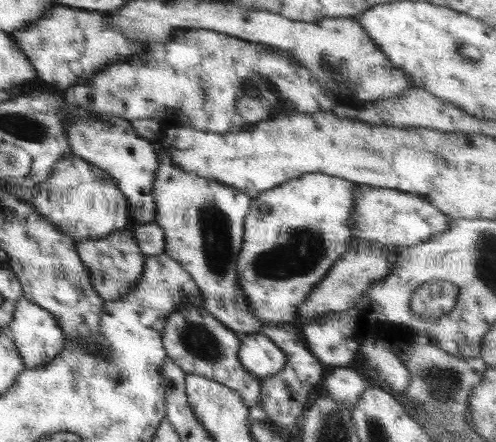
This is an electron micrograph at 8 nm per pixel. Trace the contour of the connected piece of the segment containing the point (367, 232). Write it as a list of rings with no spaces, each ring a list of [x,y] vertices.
[[[354,184],[354,212],[350,214],[350,221],[352,221],[355,242],[374,241],[392,249],[398,246],[418,245],[448,231],[452,220],[452,217],[442,213],[431,202],[416,194],[366,184]]]

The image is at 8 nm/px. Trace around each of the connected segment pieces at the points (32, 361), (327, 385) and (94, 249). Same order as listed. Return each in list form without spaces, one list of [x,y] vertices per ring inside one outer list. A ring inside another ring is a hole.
[[[24,297],[15,301],[12,322],[5,327],[5,330],[12,336],[13,345],[16,345],[27,369],[33,369],[52,362],[52,359],[64,349],[64,331],[60,327],[58,317]]]
[[[352,366],[334,368],[334,372],[324,380],[324,388],[334,398],[334,402],[344,404],[346,410],[350,411],[368,386],[368,380]]]
[[[130,230],[114,232],[95,240],[76,242],[76,252],[89,272],[92,287],[106,302],[120,299],[130,293],[136,288],[138,279],[143,274],[146,255],[139,249]]]

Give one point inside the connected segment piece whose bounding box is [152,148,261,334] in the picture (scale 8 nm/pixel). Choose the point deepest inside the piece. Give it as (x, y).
(203, 220)

